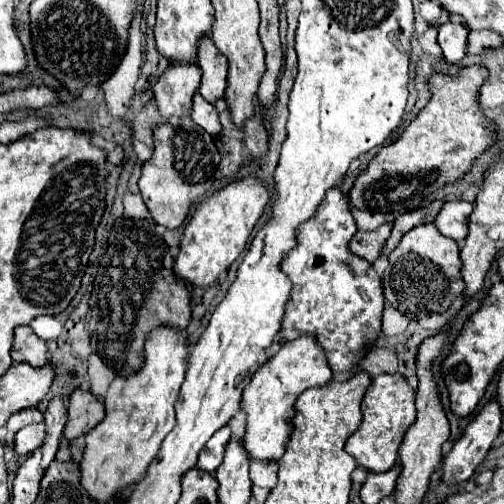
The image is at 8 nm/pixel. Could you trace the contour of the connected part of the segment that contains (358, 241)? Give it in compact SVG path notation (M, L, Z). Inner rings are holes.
M389 223L379 225L379 229L375 229L375 231L357 231L349 243L349 249L351 249L351 253L373 263L375 259L381 257L385 241L389 239L389 233L391 233Z

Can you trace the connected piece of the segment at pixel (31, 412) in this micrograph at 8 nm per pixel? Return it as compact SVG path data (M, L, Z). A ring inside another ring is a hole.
M37 407L35 409L23 409L23 411L15 413L7 421L7 437L11 437L11 433L15 433L15 429L21 429L23 425L37 423L37 421L43 421L43 413Z

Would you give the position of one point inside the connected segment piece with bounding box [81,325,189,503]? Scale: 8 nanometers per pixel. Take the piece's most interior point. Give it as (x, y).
(139, 413)

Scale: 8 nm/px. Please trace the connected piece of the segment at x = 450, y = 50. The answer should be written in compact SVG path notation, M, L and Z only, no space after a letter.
M451 21L439 25L439 45L447 63L459 63L465 57L467 31L469 29L465 25L457 25Z

